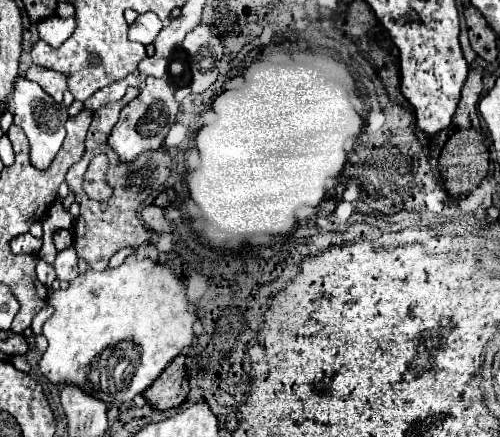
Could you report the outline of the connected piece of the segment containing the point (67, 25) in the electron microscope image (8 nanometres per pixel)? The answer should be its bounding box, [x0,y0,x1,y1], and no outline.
[36,16,76,47]

